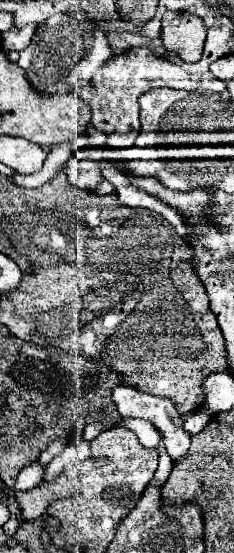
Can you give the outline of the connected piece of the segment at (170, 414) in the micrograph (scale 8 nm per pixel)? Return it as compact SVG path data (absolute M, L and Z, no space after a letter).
M116 387L112 391L112 399L118 407L118 413L120 417L124 419L144 419L144 421L150 421L160 433L162 433L162 439L166 441L166 451L172 459L182 459L190 447L190 435L184 431L184 415L178 411L176 403L168 397L154 397L154 395L148 395L148 393L142 393L138 389L132 389L132 387Z

